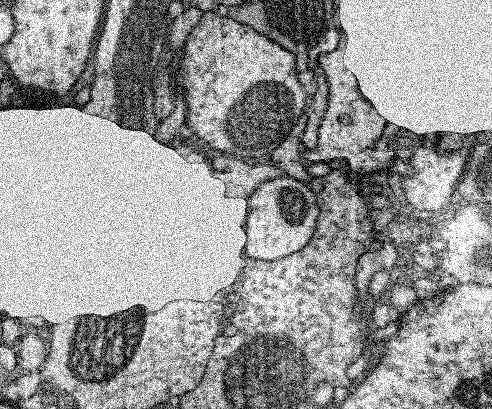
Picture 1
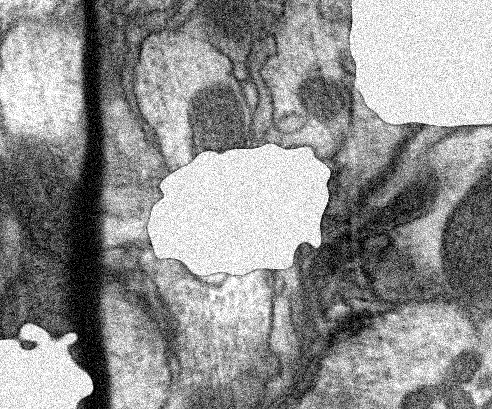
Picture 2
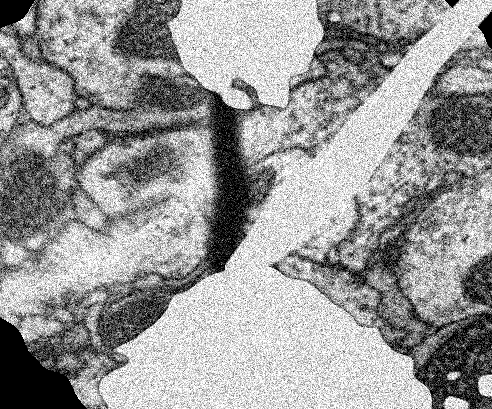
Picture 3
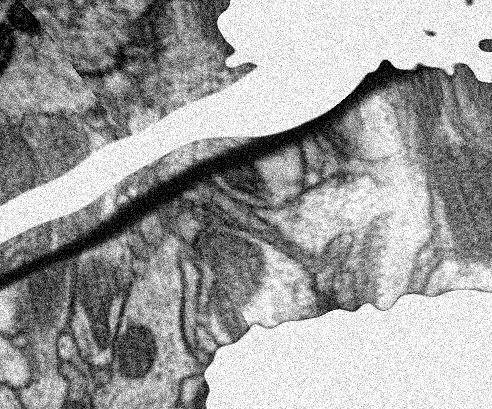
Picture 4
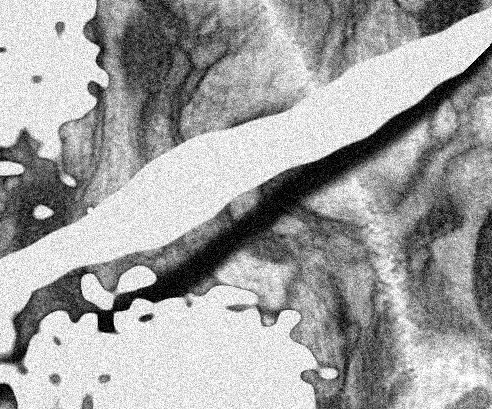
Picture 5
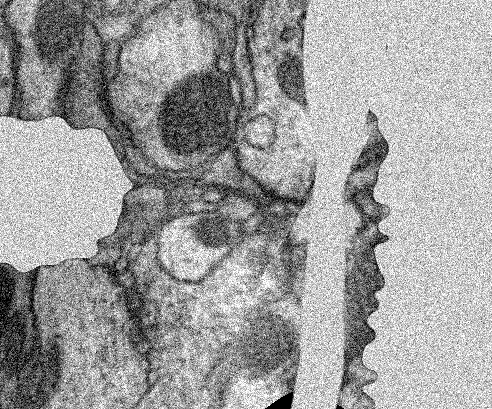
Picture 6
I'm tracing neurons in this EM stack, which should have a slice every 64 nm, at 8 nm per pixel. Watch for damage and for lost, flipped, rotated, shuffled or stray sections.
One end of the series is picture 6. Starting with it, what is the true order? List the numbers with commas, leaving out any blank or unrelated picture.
6, 5, 2, 3, 1, 4

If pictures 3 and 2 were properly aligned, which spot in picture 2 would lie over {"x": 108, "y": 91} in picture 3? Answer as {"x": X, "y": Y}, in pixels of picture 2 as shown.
{"x": 463, "y": 145}

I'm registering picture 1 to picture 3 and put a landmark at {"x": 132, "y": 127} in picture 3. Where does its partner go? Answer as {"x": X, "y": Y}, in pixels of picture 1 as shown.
{"x": 443, "y": 141}

